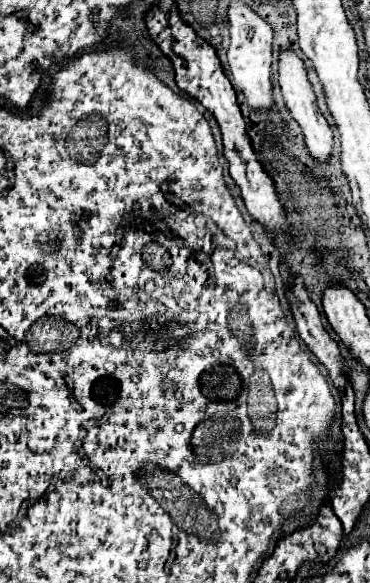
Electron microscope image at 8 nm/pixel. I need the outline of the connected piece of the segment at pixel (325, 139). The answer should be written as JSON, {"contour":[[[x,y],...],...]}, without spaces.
{"contour":[[[281,52],[279,54],[279,86],[281,86],[281,92],[283,92],[283,98],[285,98],[285,104],[291,112],[291,116],[299,122],[299,126],[303,128],[305,132],[305,144],[307,144],[307,150],[311,154],[311,158],[315,158],[315,162],[323,164],[331,158],[333,154],[333,130],[331,126],[327,124],[325,116],[321,114],[319,106],[317,106],[317,98],[315,98],[315,92],[307,80],[307,72],[305,72],[305,66],[301,62],[301,58],[293,52]]]}

